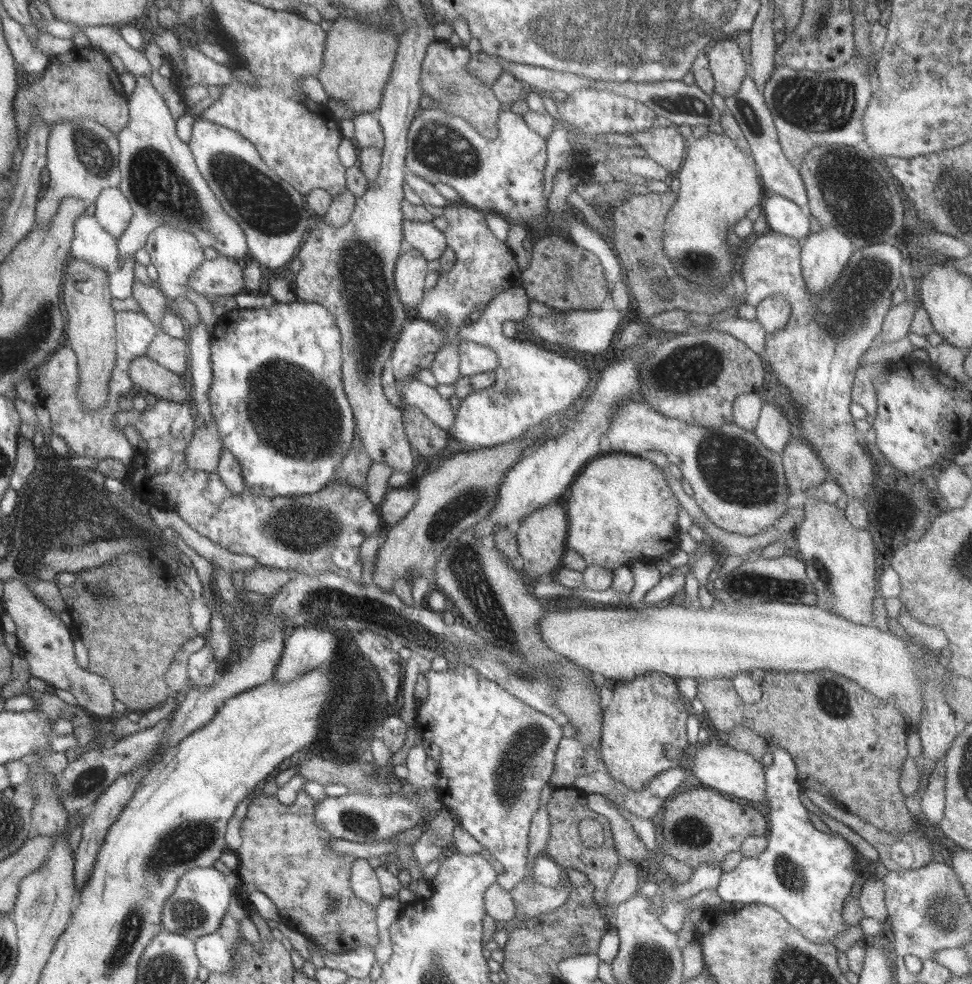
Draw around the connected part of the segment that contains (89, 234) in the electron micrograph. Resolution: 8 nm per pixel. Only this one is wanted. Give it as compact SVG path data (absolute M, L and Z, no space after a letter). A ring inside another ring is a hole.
M82 214L74 224L74 237L70 246L70 255L78 260L86 260L111 272L117 270L118 240L108 234L104 227L96 222L94 216Z

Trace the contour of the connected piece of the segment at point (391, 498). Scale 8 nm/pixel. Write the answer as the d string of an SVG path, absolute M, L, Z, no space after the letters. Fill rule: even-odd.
M401 487L390 488L378 506L382 520L386 524L400 522L414 508L418 497L414 490L404 490Z

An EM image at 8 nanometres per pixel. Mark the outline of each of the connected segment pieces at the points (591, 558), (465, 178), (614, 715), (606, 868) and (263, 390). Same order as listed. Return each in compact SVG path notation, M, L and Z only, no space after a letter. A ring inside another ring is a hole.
M612 452L610 456L588 462L569 486L570 498L566 500L567 548L579 552L586 559L587 566L600 565L611 571L620 565L631 566L633 562L655 564L656 559L666 558L679 546L677 522L681 504L668 486L665 472L662 464L652 464L644 455Z
M438 106L423 109L422 114L414 117L407 134L408 173L432 185L446 184L460 193L468 207L498 213L510 223L529 225L538 218L549 219L548 202L542 190L548 160L547 140L513 111L502 111L497 127L498 136L488 140L460 114L451 114Z
M662 673L644 674L630 682L615 682L612 690L612 703L606 706L604 722L601 729L599 754L605 771L626 789L642 791L656 776L667 770L684 764L683 759L668 759L664 755L664 746L671 744L680 749L680 754L689 746L686 734L686 722L691 712L690 702L678 691L677 684L672 677Z
M574 787L554 788L547 804L550 821L550 838L546 845L546 856L563 868L572 868L586 874L589 882L595 888L604 890L614 878L619 863L623 860L617 851L613 834L610 832L610 821L601 814L590 810L587 806L587 796L584 791ZM596 819L605 832L605 841L599 847L589 847L584 844L578 825L581 820Z
M275 302L272 306L262 307L256 309L237 309L226 311L222 316L219 316L214 328L211 332L211 347L210 347L210 358L212 365L212 382L210 383L210 388L208 389L209 401L211 402L211 414L217 422L218 432L220 433L220 438L223 442L223 448L227 448L229 452L238 460L238 464L241 466L242 476L244 477L244 482L248 488L248 491L252 491L255 495L264 495L266 498L272 497L285 497L290 495L301 495L301 494L314 494L321 491L332 482L335 478L335 473L337 472L338 466L349 454L350 450L353 448L353 441L356 440L356 430L357 424L353 415L353 410L351 404L349 403L347 394L345 393L343 387L343 380L341 377L341 366L342 366L342 335L341 329L337 326L337 322L334 319L333 314L328 310L328 308L321 306L320 303L304 303L289 302L288 304L283 304L282 302Z

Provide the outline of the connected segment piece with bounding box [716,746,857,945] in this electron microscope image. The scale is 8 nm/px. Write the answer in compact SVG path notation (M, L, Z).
M771 746L771 753L773 754L773 763L770 766L765 767L766 773L766 805L768 805L768 822L770 822L770 828L767 833L768 846L764 852L761 852L756 858L746 858L743 857L739 865L730 872L724 871L721 874L720 882L717 886L717 893L724 902L731 902L739 907L743 905L766 905L770 906L774 910L777 910L782 916L794 927L796 930L806 938L808 941L816 944L816 945L824 945L824 943L831 943L833 939L836 939L836 936L840 933L844 933L851 926L848 924L844 924L843 922L843 904L844 901L850 896L850 892L852 892L852 886L854 886L854 882L856 882L856 871L854 866L857 862L857 859L854 859L853 846L850 844L844 837L842 837L839 833L823 833L820 830L817 830L814 827L814 824L810 821L810 817L808 817L807 809L801 804L798 800L798 786L794 782L794 771L793 771L793 781L791 784L788 784L786 788L790 788L792 790L792 794L778 794L776 792L776 756L791 756L787 750L784 750L780 747Z

